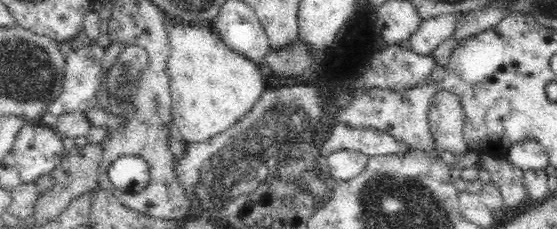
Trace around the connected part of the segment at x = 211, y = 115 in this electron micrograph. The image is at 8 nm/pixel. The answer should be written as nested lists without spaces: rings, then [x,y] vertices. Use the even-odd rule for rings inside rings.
[[[169,20],[166,73],[170,77],[173,122],[188,145],[228,130],[256,104],[265,91],[258,65],[228,48],[210,24]]]

